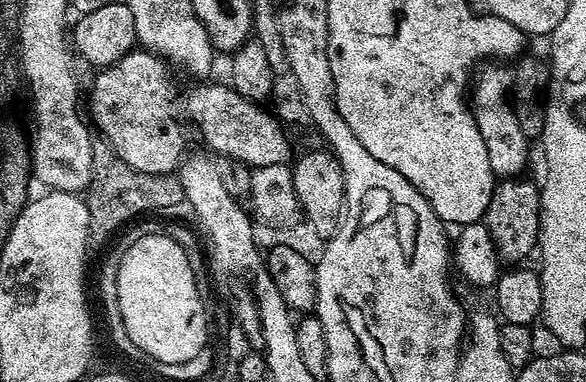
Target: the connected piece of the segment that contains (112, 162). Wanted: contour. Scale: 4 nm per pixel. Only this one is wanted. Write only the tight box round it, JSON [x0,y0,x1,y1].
[85,137,186,245]

